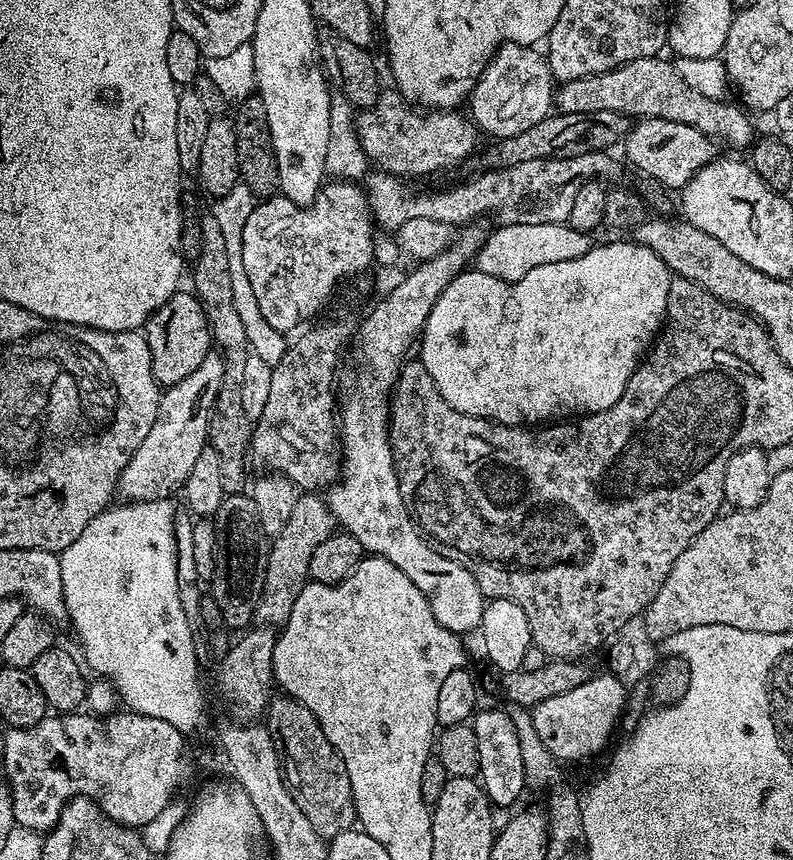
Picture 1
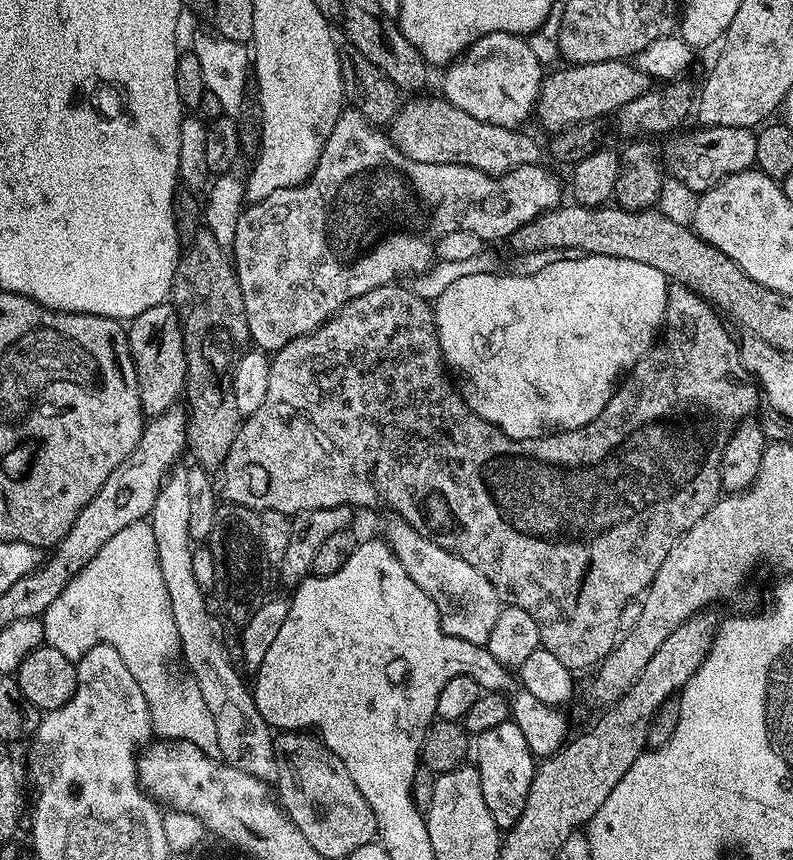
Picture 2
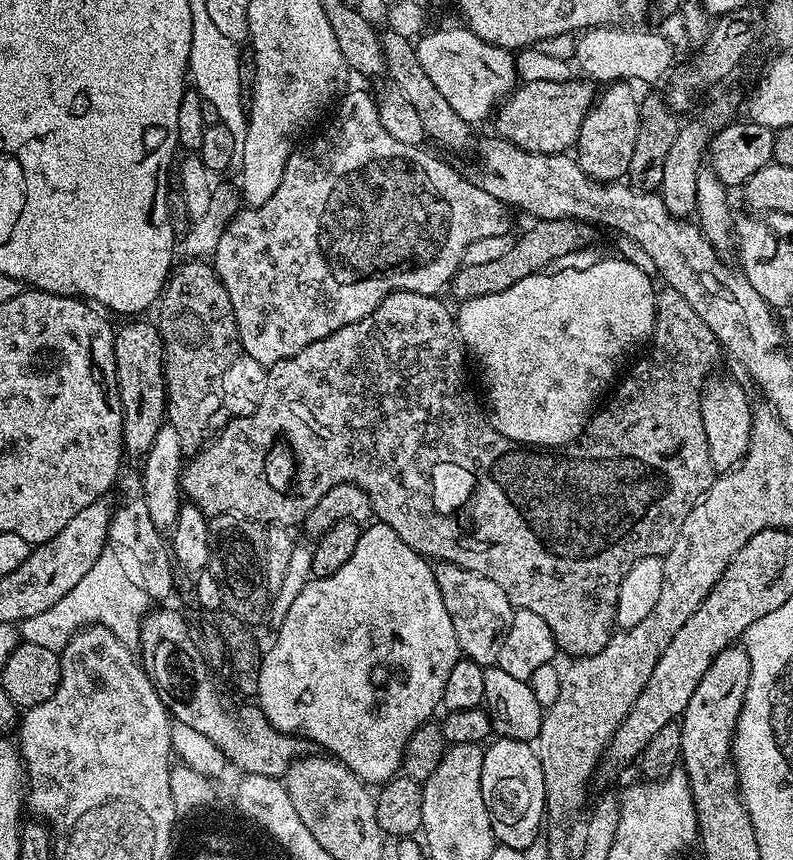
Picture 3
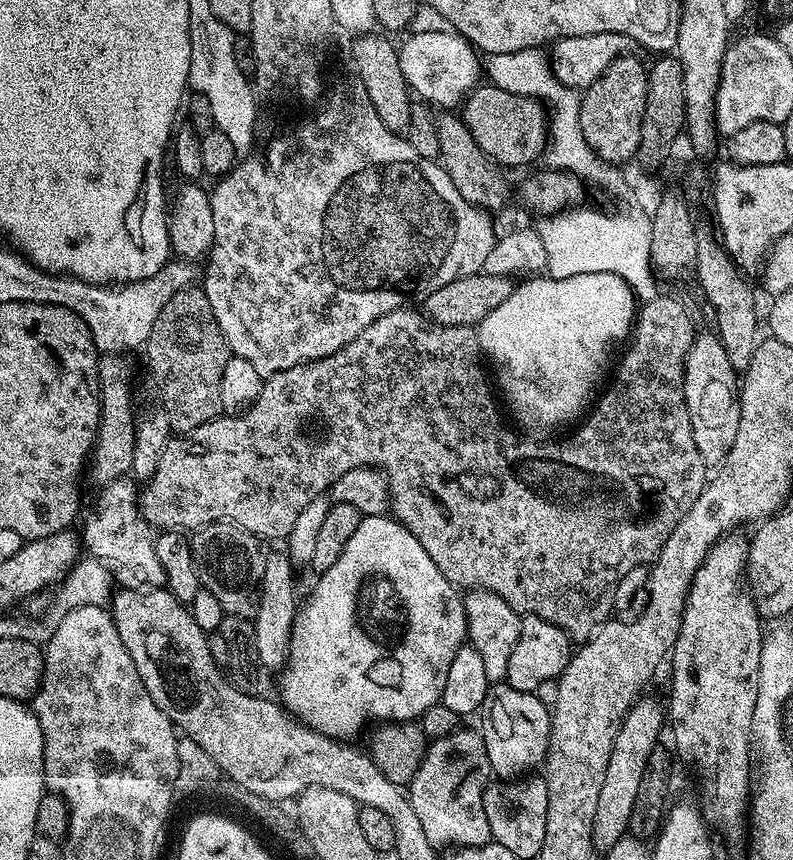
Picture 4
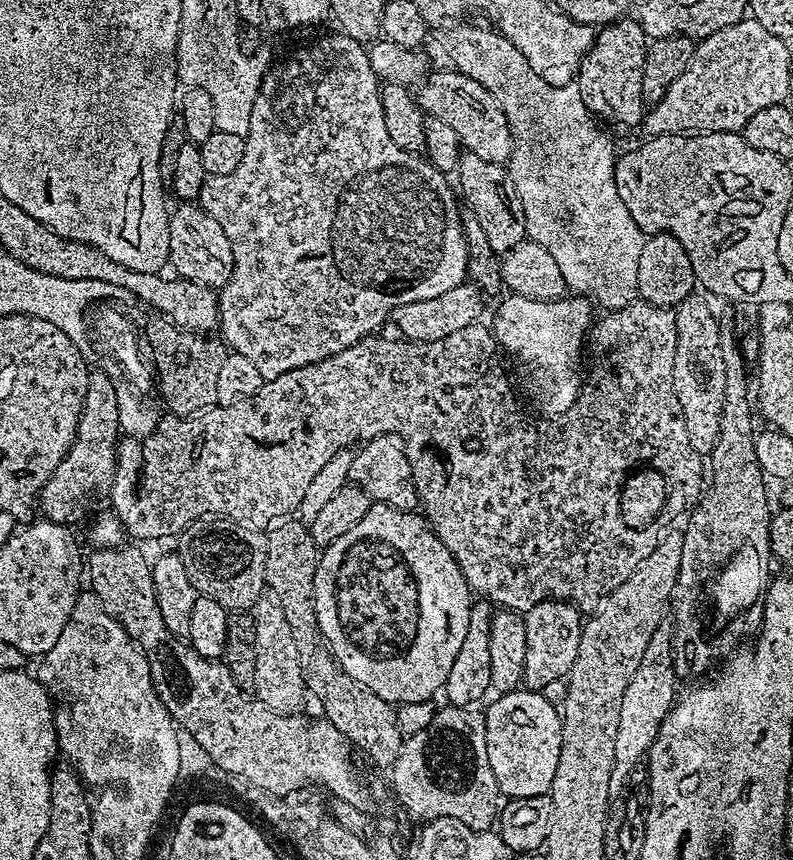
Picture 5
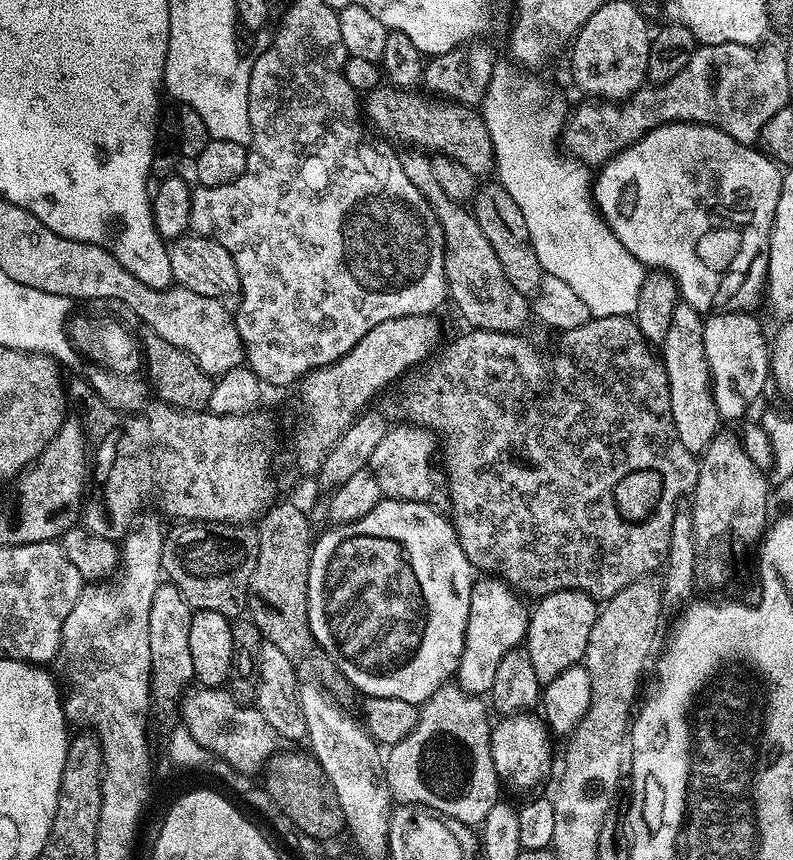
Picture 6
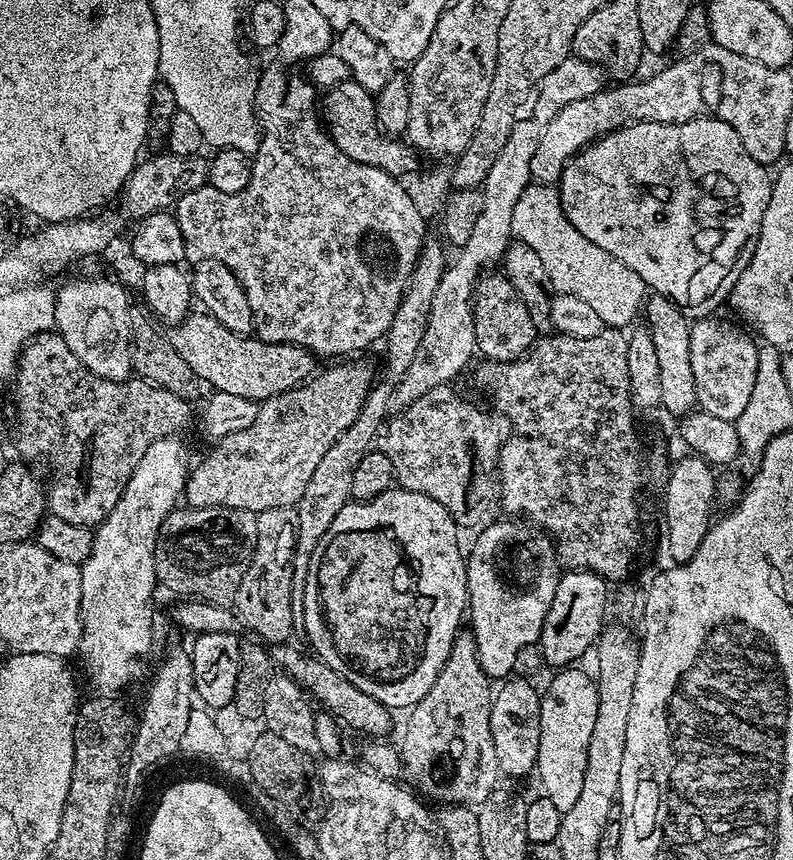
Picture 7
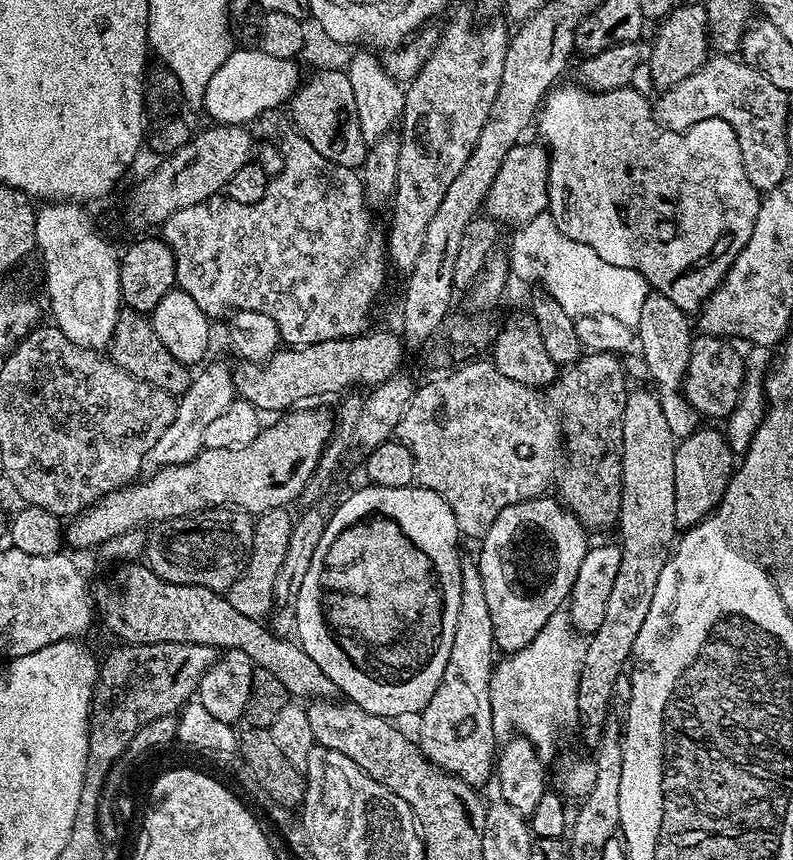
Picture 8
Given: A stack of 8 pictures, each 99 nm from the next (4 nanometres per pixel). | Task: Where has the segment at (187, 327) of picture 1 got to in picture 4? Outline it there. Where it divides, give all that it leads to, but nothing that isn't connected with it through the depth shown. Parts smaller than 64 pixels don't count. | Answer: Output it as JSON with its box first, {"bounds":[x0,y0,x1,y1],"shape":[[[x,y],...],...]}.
{"bounds":[90,354,137,486],"shape":[[[104,354],[98,360],[100,365],[100,430],[96,434],[96,444],[92,448],[90,472],[92,468],[92,476],[100,486],[127,477],[132,472],[137,413],[132,412],[132,368],[128,365],[128,358],[124,354]]]}

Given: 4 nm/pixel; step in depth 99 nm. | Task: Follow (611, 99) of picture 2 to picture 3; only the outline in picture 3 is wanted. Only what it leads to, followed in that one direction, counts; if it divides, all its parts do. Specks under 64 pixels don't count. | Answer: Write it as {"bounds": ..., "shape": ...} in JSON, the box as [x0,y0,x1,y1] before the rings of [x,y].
{"bounds":[495,79,598,156],"shape":[[[579,79],[530,80],[521,83],[495,113],[495,135],[522,150],[555,156],[567,153],[575,145],[582,122],[598,95],[597,89],[592,89],[595,87],[587,79]]]}

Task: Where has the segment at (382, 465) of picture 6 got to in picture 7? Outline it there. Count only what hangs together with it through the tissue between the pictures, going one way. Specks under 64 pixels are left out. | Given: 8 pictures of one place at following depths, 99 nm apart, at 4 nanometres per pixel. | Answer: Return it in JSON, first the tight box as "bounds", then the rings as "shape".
{"bounds":[382,383,502,526],"shape":[[[451,383],[440,385],[412,405],[403,407],[398,412],[400,414],[387,423],[388,437],[382,444],[382,450],[390,462],[394,462],[394,474],[399,487],[426,494],[426,498],[434,498],[434,502],[441,504],[457,525],[464,526],[474,523],[492,500],[492,475],[498,472],[502,435],[496,425],[497,417],[491,411],[483,412],[474,401],[459,396],[453,388]]]}

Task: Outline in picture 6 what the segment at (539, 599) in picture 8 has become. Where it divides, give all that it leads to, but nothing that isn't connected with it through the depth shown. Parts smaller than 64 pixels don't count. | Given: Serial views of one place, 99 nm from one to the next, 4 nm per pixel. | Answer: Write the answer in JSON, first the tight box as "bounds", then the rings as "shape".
{"bounds":[454,574,530,698],"shape":[[[491,574],[481,575],[473,583],[470,614],[466,618],[464,649],[454,677],[455,683],[464,692],[481,698],[487,697],[494,686],[494,674],[498,671],[502,658],[525,643],[530,608],[524,603],[526,600],[521,593]]]}

